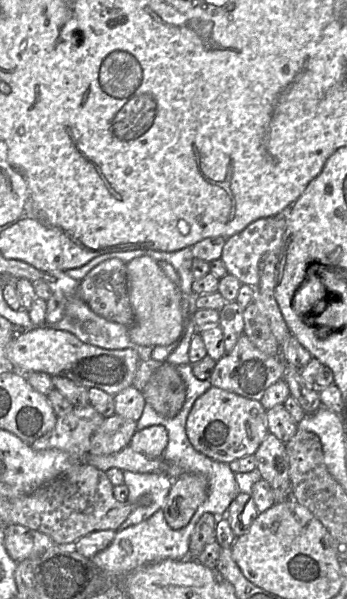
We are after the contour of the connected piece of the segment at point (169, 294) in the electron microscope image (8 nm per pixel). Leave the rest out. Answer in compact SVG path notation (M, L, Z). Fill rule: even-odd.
M151 257L135 258L126 267L129 299L134 312L134 322L128 327L130 340L141 346L167 346L178 341L184 332L188 311L188 301L179 286L166 276Z

